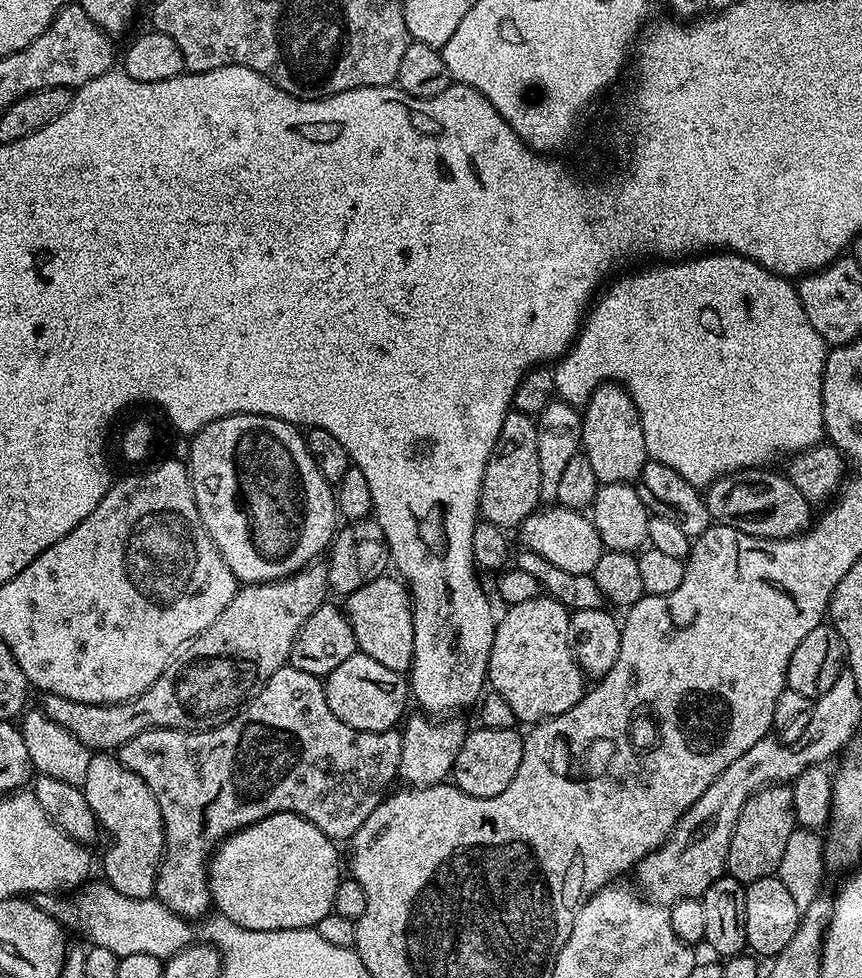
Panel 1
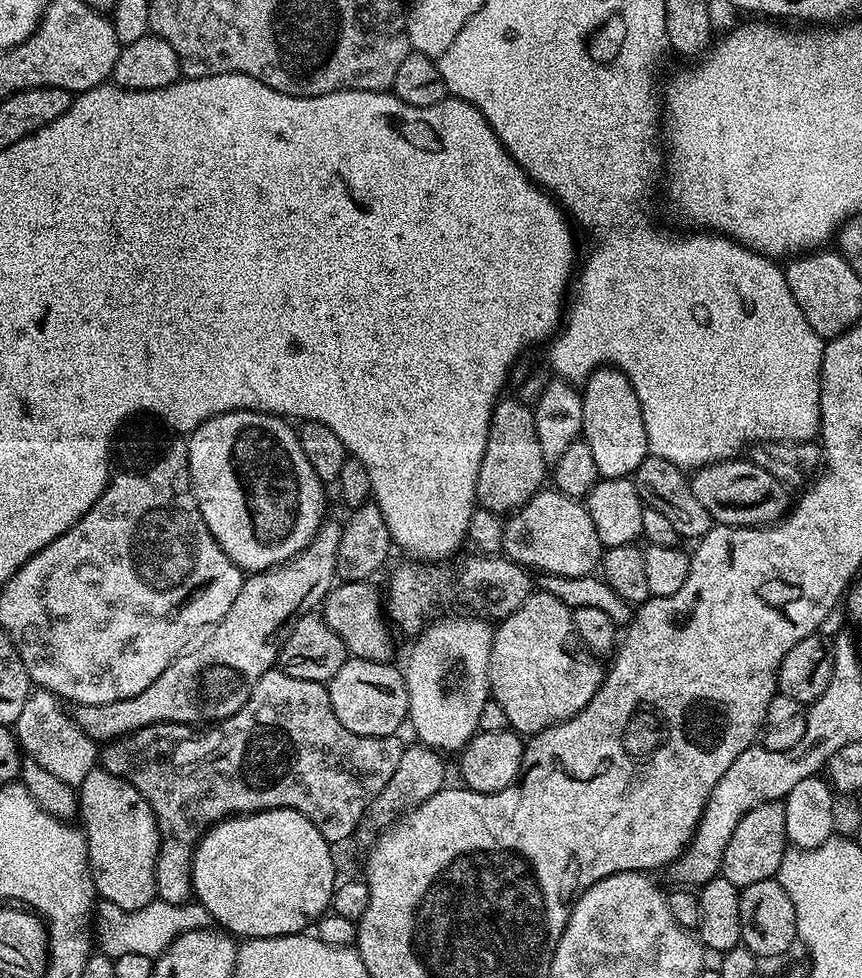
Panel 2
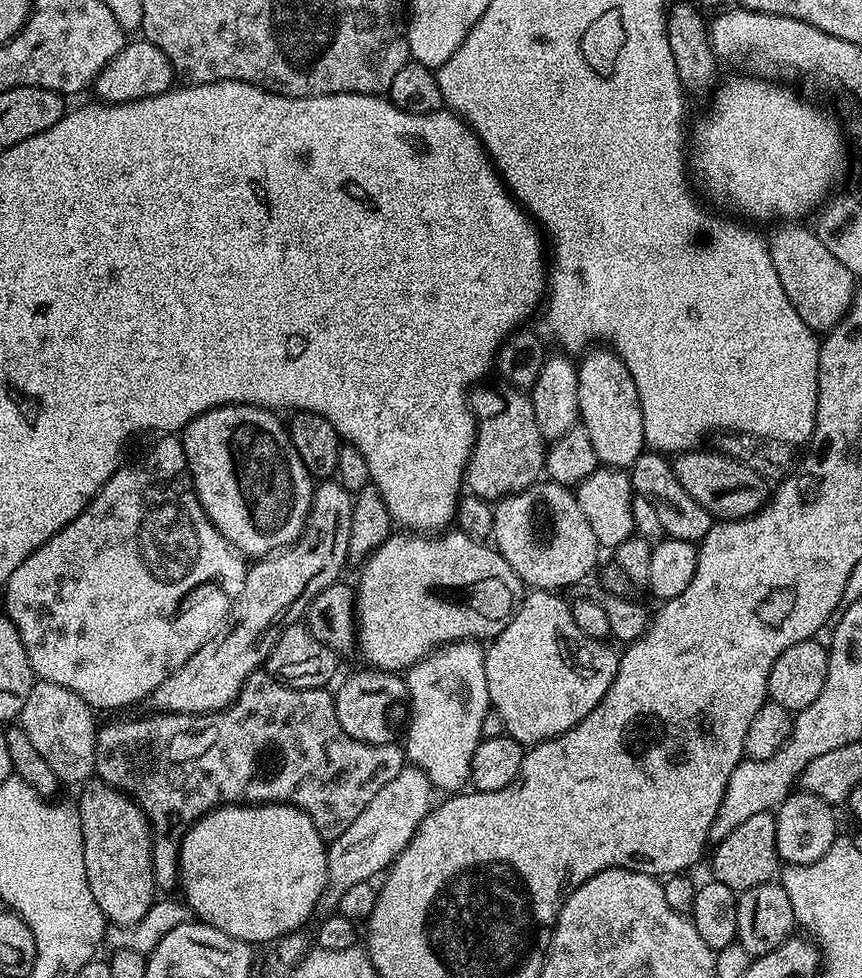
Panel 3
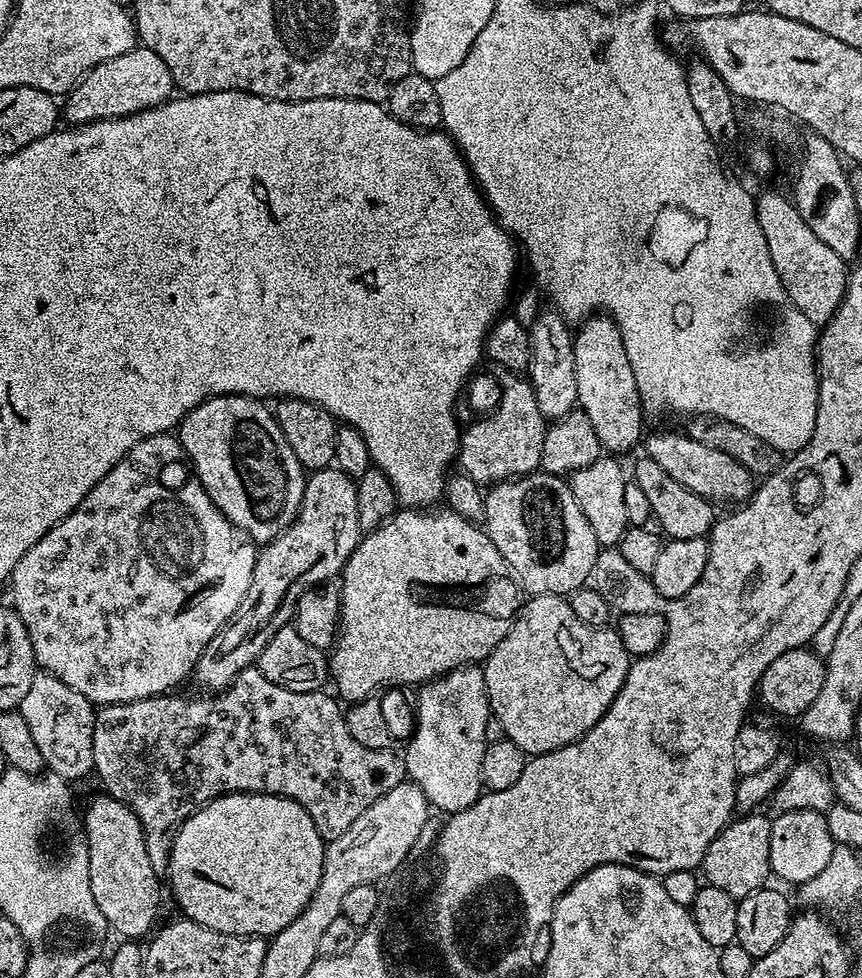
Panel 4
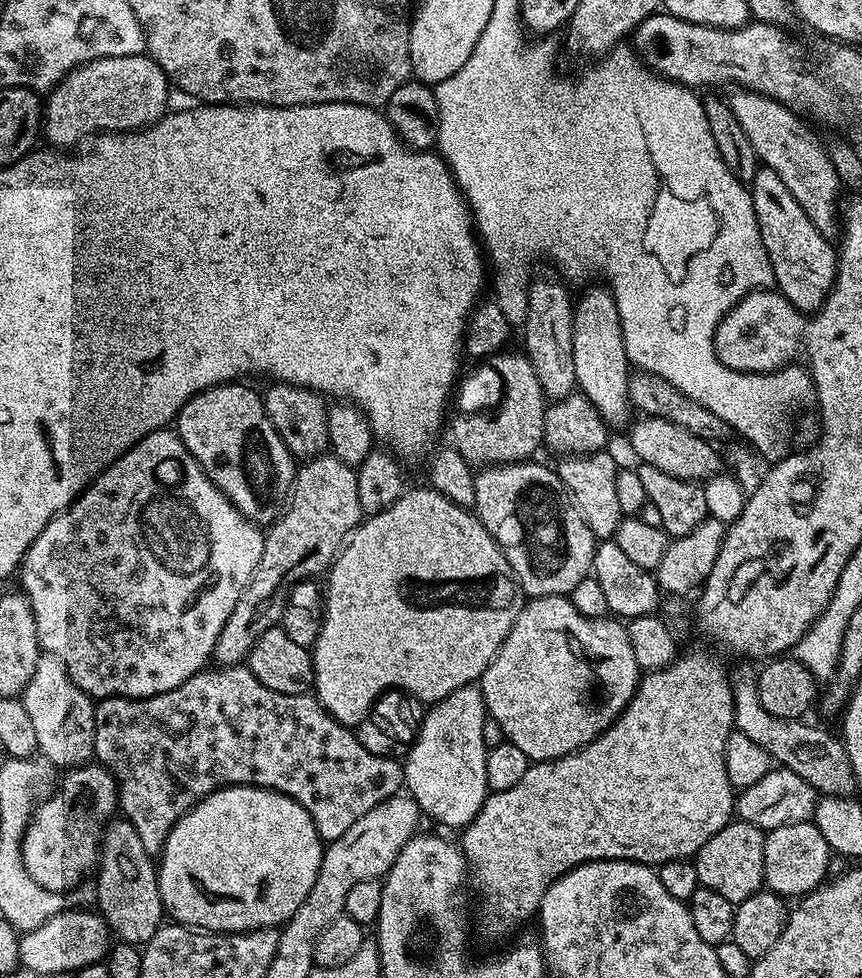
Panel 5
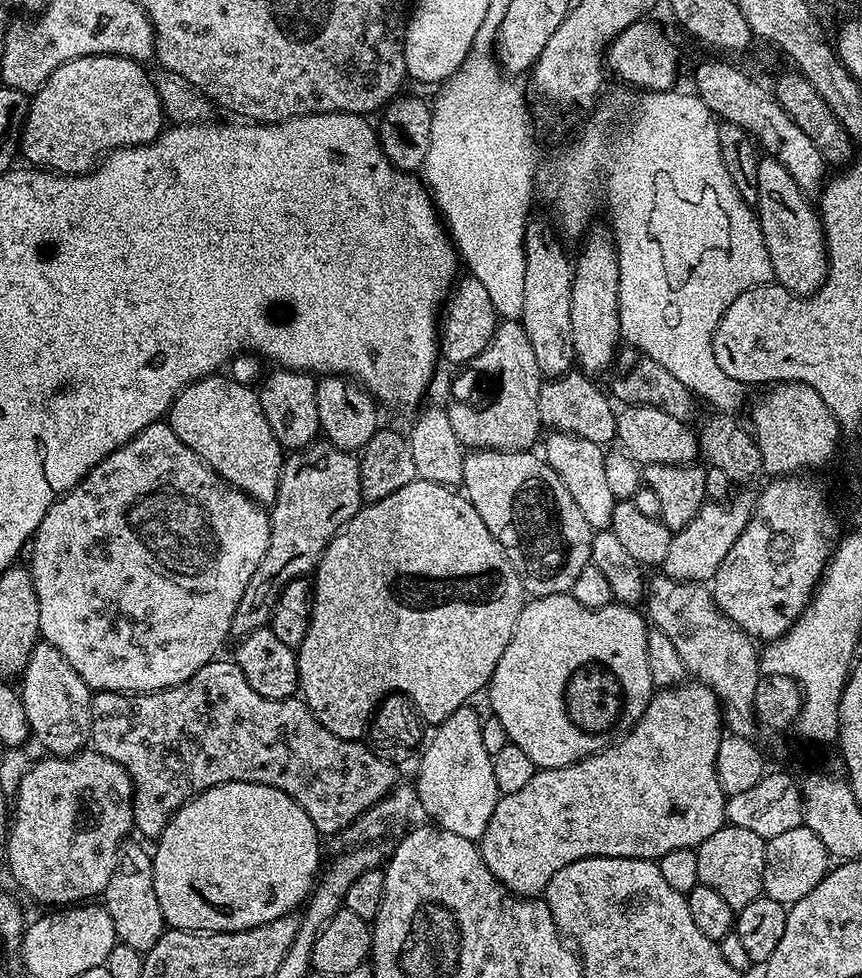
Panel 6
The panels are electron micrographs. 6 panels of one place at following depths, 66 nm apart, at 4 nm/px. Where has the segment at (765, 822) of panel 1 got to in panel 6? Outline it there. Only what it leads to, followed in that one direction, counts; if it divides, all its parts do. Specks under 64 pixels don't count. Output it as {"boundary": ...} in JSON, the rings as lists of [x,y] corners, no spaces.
{"boundary":[[[725,823],[724,827],[714,830],[706,842],[702,842],[696,847],[698,854],[698,878],[700,883],[710,886],[710,890],[715,890],[733,910],[739,910],[750,906],[764,891],[764,863],[766,862],[766,841],[751,830],[742,830],[742,826],[734,826]]]}

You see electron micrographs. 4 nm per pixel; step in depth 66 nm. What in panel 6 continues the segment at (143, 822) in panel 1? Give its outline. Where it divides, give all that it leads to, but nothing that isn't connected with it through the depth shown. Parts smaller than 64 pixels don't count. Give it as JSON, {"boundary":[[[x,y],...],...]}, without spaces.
{"boundary":[[[125,842],[120,845],[120,856],[116,859],[116,872],[104,887],[102,905],[109,912],[119,943],[134,946],[141,954],[149,952],[166,931],[162,910],[158,906],[158,894],[154,894],[154,874],[149,849],[140,844]]]}

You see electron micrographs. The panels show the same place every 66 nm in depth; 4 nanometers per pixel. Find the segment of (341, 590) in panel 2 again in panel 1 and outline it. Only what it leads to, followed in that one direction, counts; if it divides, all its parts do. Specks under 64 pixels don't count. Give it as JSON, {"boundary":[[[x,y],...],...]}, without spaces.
{"boundary":[[[392,574],[378,576],[353,593],[345,595],[342,607],[345,618],[350,622],[350,630],[354,630],[359,651],[374,658],[374,662],[382,663],[389,670],[404,674],[411,669],[414,604],[403,579]]]}

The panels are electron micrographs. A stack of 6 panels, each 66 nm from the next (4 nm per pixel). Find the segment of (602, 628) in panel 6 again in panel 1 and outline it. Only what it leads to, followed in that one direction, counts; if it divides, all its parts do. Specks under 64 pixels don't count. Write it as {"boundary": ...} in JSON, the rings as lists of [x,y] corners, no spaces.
{"boundary":[[[541,594],[513,604],[507,611],[499,617],[494,646],[490,646],[487,683],[491,691],[506,698],[517,721],[524,726],[535,726],[551,716],[566,714],[586,691],[585,674],[572,652],[569,609],[558,603],[555,596]]]}

